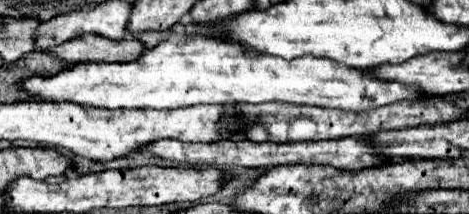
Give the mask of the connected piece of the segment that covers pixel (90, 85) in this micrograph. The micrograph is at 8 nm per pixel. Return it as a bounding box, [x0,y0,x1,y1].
[25,35,421,111]

